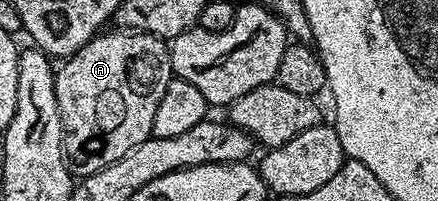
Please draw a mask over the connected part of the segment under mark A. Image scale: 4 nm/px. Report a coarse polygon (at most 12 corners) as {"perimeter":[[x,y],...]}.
{"perimeter":[[99,33],[54,76],[70,173],[151,137],[170,48]]}

